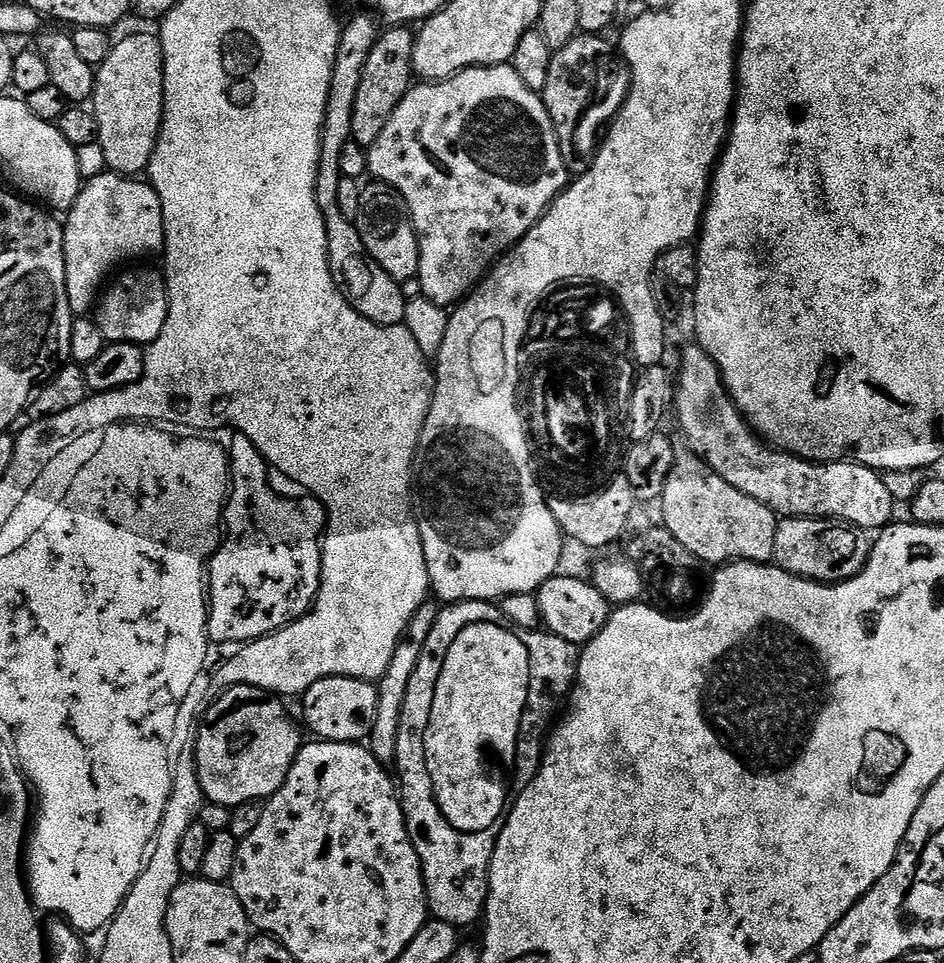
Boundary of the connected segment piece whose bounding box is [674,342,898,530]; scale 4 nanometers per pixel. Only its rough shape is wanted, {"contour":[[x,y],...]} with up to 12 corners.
{"contour":[[692,345],[674,376],[687,447],[777,517],[883,530],[883,475],[769,446]]}

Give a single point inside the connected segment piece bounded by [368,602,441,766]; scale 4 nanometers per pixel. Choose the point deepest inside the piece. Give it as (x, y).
(392, 686)

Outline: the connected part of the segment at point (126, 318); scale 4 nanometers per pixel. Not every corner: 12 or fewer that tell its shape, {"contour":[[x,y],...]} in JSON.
{"contour":[[123,272],[94,312],[108,344],[150,345],[168,317],[168,282]]}

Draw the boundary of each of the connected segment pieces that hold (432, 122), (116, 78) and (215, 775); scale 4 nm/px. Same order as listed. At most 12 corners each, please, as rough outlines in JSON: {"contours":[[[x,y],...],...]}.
{"contours":[[[511,63],[416,82],[368,149],[445,310],[568,187]],[[159,35],[113,43],[90,110],[117,176],[139,177],[164,117]],[[226,688],[194,737],[204,799],[267,801],[302,747],[285,701]]]}

